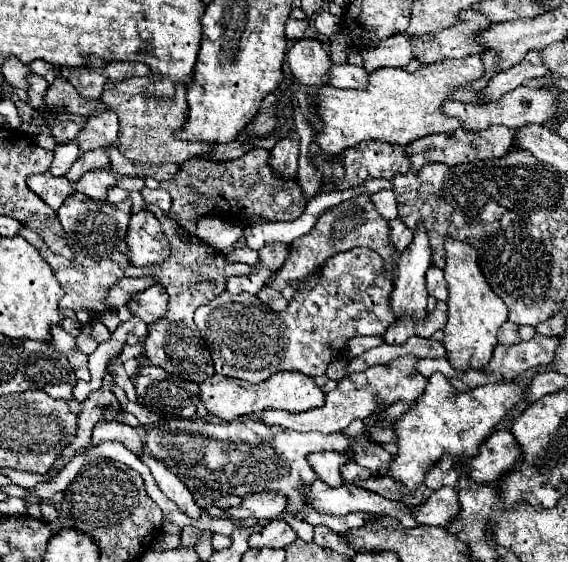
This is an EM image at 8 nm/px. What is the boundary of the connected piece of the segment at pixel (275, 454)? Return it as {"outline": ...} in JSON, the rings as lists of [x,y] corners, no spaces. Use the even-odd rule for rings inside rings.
{"outline":[[[160,420],[152,428],[144,428],[146,452],[160,460],[172,474],[176,474],[192,492],[218,490],[220,494],[246,496],[262,490],[280,490],[288,496],[288,505],[280,517],[292,526],[300,540],[312,542],[312,526],[293,516],[304,507],[302,484],[312,482],[312,472],[306,456],[320,450],[344,452],[350,448],[350,438],[342,434],[320,434],[320,432],[294,432],[280,426],[266,426],[260,420],[238,420],[224,424],[210,424],[202,420]]]}

